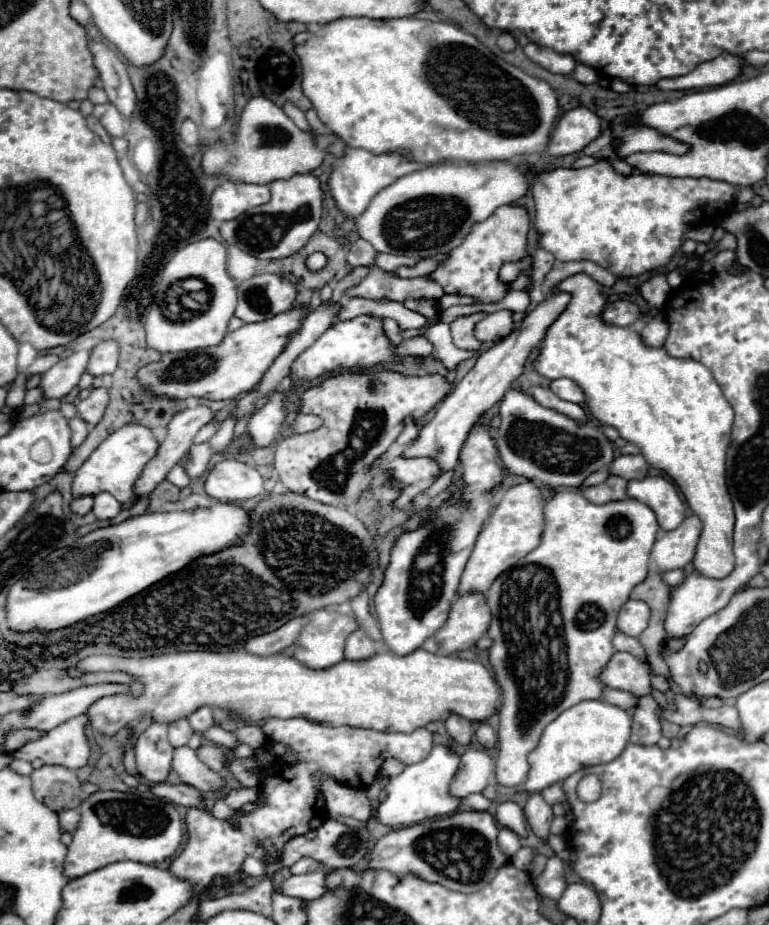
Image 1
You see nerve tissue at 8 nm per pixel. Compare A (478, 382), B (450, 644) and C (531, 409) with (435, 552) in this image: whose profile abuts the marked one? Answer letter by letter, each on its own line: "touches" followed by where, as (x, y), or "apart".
A: touches (464, 442)
B: touches (447, 616)
C: touches (495, 445)

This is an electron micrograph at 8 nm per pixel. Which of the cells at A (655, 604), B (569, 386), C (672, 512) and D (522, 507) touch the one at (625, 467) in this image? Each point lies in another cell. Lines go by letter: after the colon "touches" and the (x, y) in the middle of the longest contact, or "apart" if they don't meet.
A: apart
B: apart
C: touches (638, 478)
D: apart

